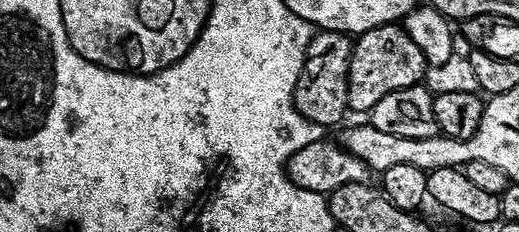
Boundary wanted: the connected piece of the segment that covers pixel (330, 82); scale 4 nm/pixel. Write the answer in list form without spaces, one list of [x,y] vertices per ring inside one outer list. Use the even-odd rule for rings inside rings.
[[[330,29],[314,32],[311,43],[307,47],[303,71],[295,83],[293,92],[293,102],[299,115],[303,115],[312,125],[328,127],[328,125],[338,124],[337,126],[340,126],[346,120],[345,113],[347,114],[349,109],[347,79],[352,54],[353,41],[350,34],[336,33]]]

